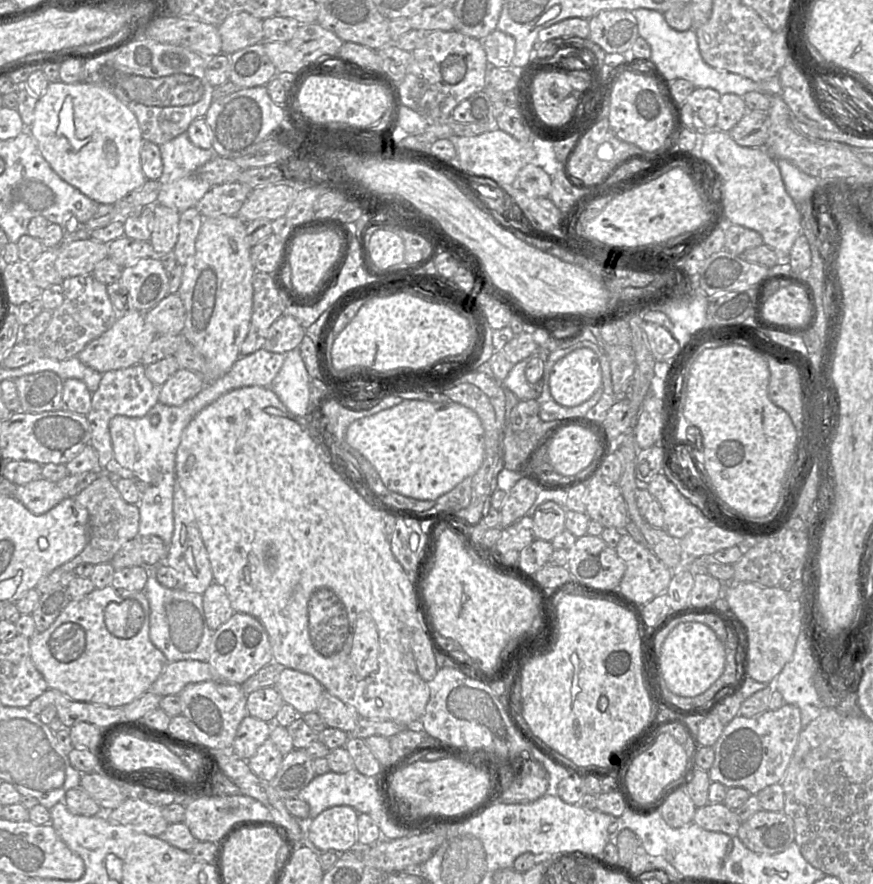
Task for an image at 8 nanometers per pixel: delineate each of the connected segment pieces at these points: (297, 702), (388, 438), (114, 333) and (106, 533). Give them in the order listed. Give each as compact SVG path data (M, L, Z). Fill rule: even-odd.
M283 668L274 685L284 703L290 704L301 714L316 712L324 687L312 675Z
M405 400L354 421L347 429L347 443L374 466L389 491L436 501L479 470L485 431L479 416L461 404Z
M129 309L119 315L107 331L88 343L76 356L83 364L101 374L138 364L150 343L157 337L154 329L146 322L144 313Z
M101 473L88 487L75 497L75 500L89 512L89 541L84 549L73 559L56 568L48 576L42 578L35 587L40 593L49 592L60 584L65 572L73 571L81 563L97 565L110 563L115 554L129 540L139 536L139 507L127 503L114 484L114 478L107 473Z

